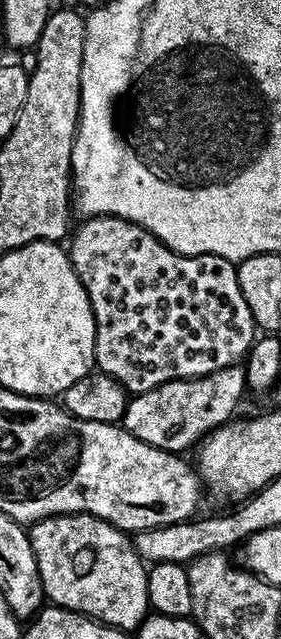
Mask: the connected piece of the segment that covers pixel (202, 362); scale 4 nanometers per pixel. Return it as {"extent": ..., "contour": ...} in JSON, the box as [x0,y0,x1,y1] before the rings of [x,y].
{"extent":[69,217,257,394],"contour":[[[89,217],[82,222],[84,225],[79,230],[74,230],[70,238],[69,256],[73,267],[77,271],[77,279],[85,287],[89,295],[91,310],[95,316],[95,363],[94,368],[98,372],[109,375],[119,385],[127,390],[128,394],[144,393],[153,391],[170,381],[180,381],[181,379],[193,379],[194,377],[204,377],[213,371],[221,371],[230,365],[240,364],[240,361],[250,352],[257,337],[255,320],[246,306],[245,299],[242,298],[241,289],[237,284],[236,262],[225,259],[221,255],[185,255],[169,248],[165,243],[161,243],[149,231],[145,231],[137,223],[126,221],[120,217]]]}

